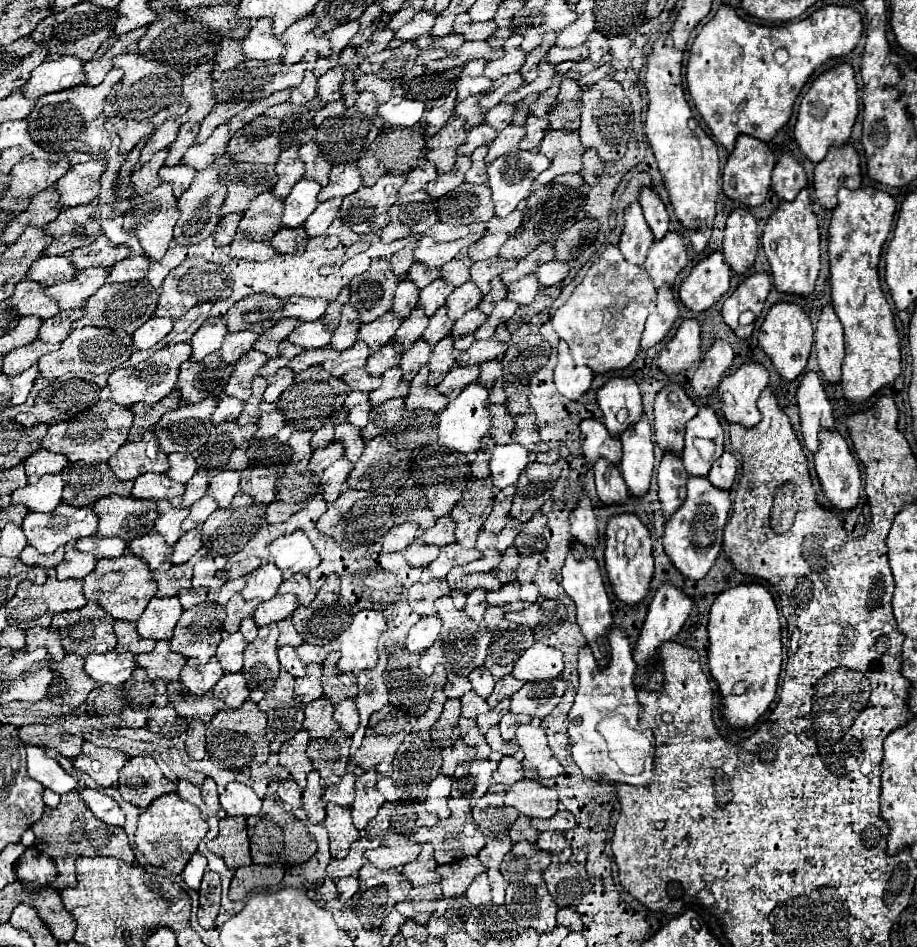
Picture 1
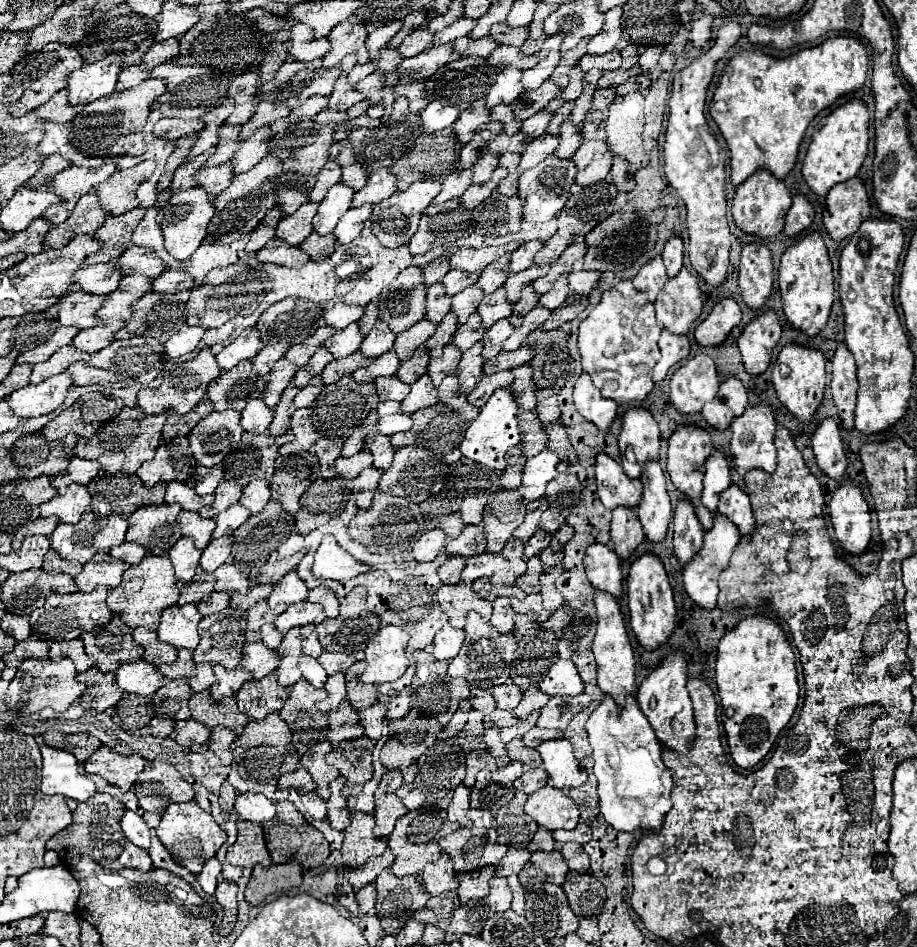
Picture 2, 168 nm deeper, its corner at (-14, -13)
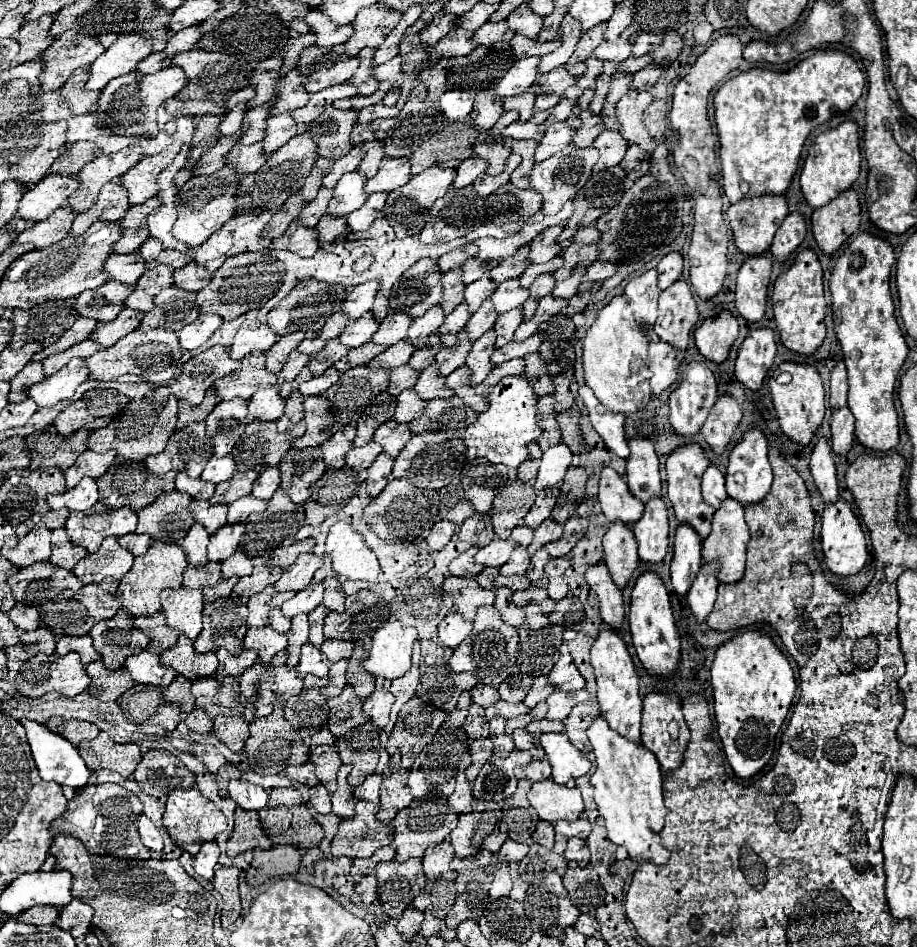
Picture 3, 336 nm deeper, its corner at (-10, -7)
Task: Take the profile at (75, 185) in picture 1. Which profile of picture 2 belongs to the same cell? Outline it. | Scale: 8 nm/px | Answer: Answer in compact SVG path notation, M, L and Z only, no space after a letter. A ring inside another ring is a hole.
M145 160L133 168L115 172L115 176L111 176L111 180L95 186L95 192L101 198L101 204L105 208L109 208L109 212L115 216L137 208L139 206L137 196L135 196L137 188L139 188L139 184L143 184L151 178L155 168L157 168L157 160Z

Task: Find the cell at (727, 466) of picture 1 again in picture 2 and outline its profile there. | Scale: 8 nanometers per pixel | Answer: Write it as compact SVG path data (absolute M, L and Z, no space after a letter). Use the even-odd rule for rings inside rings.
M731 484L721 494L717 512L723 514L723 516L727 516L739 528L741 536L749 536L755 530L755 518L753 518L749 496L739 486Z

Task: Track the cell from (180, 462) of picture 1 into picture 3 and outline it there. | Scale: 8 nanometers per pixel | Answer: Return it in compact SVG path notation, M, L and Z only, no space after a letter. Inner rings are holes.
M223 456L223 458L211 458L207 462L207 466L203 468L203 474L201 474L201 480L205 482L223 482L227 478L231 478L235 474L235 462L231 456Z

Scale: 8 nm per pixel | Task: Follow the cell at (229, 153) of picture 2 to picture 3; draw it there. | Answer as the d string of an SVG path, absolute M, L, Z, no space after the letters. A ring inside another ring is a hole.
M271 104L259 106L259 108L251 108L245 112L245 120L243 120L243 138L239 138L239 142L235 142L235 146L249 146L259 142L259 138L263 138L265 132L265 120L269 114Z

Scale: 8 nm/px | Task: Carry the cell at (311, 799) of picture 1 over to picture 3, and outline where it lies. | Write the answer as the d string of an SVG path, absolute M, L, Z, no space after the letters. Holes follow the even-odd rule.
M341 766L337 772L337 790L331 796L333 802L333 814L339 818L351 818L355 814L355 798L353 798L353 788L347 784L347 776L349 776L351 768L349 766Z

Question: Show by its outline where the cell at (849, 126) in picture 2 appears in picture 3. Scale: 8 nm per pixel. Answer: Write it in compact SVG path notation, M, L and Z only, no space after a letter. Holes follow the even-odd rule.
M853 120L841 122L837 128L831 128L823 134L819 134L813 144L809 146L807 160L801 170L801 190L805 194L805 200L809 206L819 208L825 206L829 200L833 200L841 190L849 188L861 168L861 148L859 148L859 134L857 134L857 124Z

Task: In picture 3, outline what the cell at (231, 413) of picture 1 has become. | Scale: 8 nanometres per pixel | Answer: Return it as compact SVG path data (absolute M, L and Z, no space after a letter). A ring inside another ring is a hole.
M279 386L257 390L249 400L249 418L275 422L283 414L283 406L285 402L279 396Z

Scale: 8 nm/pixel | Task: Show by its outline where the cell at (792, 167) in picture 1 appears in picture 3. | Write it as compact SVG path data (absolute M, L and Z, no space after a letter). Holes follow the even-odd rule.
M801 212L787 214L787 218L783 220L783 224L779 226L779 230L773 238L773 244L771 244L773 256L779 262L785 260L801 244L801 240L805 238L805 232L807 232L807 228L805 228L803 214Z

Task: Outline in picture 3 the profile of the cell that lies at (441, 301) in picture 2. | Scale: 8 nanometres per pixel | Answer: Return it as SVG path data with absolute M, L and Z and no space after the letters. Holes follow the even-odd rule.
M459 268L445 272L441 276L441 284L443 284L443 298L441 298L439 306L443 308L445 314L451 314L453 308L463 300L463 288L465 288L465 284L461 282Z

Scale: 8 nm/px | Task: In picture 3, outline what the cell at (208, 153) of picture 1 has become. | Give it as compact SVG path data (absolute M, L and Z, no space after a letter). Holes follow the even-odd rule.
M279 114L273 118L267 118L267 130L263 138L263 152L271 154L277 148L281 148L285 142L289 142L297 134L297 124L293 122L291 114Z

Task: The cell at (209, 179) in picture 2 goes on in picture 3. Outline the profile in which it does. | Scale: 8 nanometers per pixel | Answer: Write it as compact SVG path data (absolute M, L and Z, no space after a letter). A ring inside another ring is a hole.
M257 142L253 146L235 146L231 154L227 154L227 166L237 168L239 174L255 172L267 156L263 154L263 144Z

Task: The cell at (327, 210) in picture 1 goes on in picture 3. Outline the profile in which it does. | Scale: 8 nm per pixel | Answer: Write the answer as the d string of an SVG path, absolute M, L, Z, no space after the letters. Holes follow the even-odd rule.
M385 192L367 196L367 202L365 202L365 204L363 204L359 210L355 210L355 212L351 212L351 214L347 216L349 230L351 230L351 232L367 230L367 228L371 226L371 222L377 218L379 210L383 208L383 204L385 204L385 198L387 198L387 194L385 194Z

